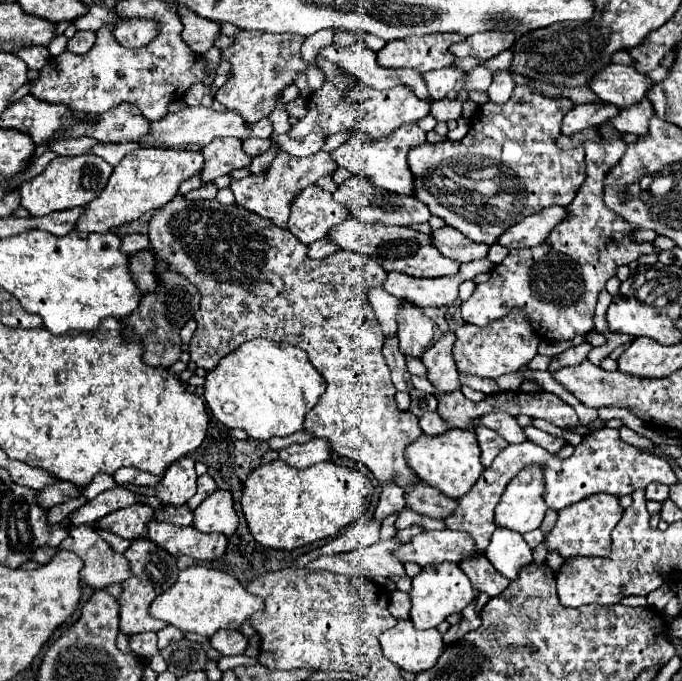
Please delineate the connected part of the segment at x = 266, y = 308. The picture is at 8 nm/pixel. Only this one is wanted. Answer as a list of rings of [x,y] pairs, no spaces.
[[[175,195],[167,205],[153,211],[149,221],[149,239],[153,251],[165,257],[165,261],[169,261],[181,275],[189,277],[189,281],[193,281],[201,291],[201,307],[193,315],[197,331],[189,341],[191,361],[195,361],[197,367],[213,369],[229,351],[255,337],[285,341],[303,349],[313,367],[327,381],[327,389],[319,403],[309,415],[305,415],[305,431],[331,441],[335,453],[363,463],[375,475],[379,485],[395,481],[395,485],[405,493],[413,491],[419,477],[405,461],[405,447],[417,441],[423,433],[413,413],[397,409],[397,389],[391,383],[389,367],[381,353],[385,335],[365,297],[369,287],[383,285],[387,277],[377,261],[343,249],[325,259],[311,259],[307,247],[297,241],[293,233],[277,229],[269,219],[257,217],[235,203],[221,205],[217,199],[189,201],[183,195]]]

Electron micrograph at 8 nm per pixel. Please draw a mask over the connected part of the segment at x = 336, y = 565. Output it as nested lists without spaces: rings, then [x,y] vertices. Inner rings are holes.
[[[377,541],[371,547],[357,549],[351,553],[341,553],[333,557],[319,557],[307,565],[309,571],[331,571],[347,577],[405,577],[403,563],[393,555],[401,547],[401,541]]]

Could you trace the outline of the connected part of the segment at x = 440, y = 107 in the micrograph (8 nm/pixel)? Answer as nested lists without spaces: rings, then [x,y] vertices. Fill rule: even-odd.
[[[441,99],[431,103],[431,115],[437,121],[449,121],[449,119],[459,119],[463,111],[463,101],[459,99]]]

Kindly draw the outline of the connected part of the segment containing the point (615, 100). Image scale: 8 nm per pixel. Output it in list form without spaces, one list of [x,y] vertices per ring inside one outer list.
[[[607,65],[589,81],[589,87],[603,103],[617,105],[619,109],[639,103],[651,85],[653,81],[631,65]]]

